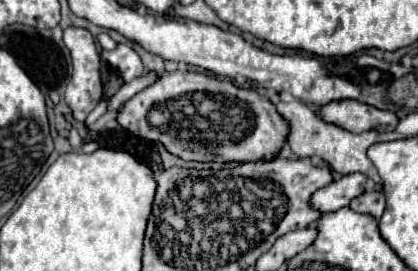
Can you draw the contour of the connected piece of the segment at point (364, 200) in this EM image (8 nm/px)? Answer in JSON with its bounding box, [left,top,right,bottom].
[351,191,385,219]

